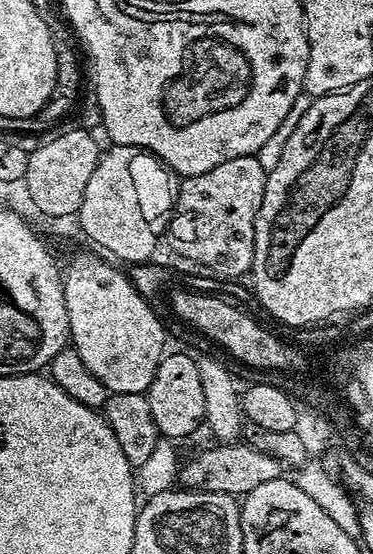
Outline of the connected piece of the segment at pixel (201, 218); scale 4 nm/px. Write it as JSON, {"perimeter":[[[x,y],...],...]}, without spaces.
{"perimeter":[[[258,155],[242,156],[241,158],[229,158],[229,162],[221,162],[221,166],[213,166],[213,170],[205,170],[205,174],[188,176],[178,185],[175,193],[175,206],[169,216],[169,237],[175,243],[175,248],[187,260],[192,260],[195,264],[204,264],[204,269],[218,274],[223,278],[239,278],[239,275],[250,273],[253,262],[253,250],[255,249],[255,223],[257,222],[257,210],[261,210],[261,198],[265,194],[265,182],[267,181],[267,171],[261,166]]]}

